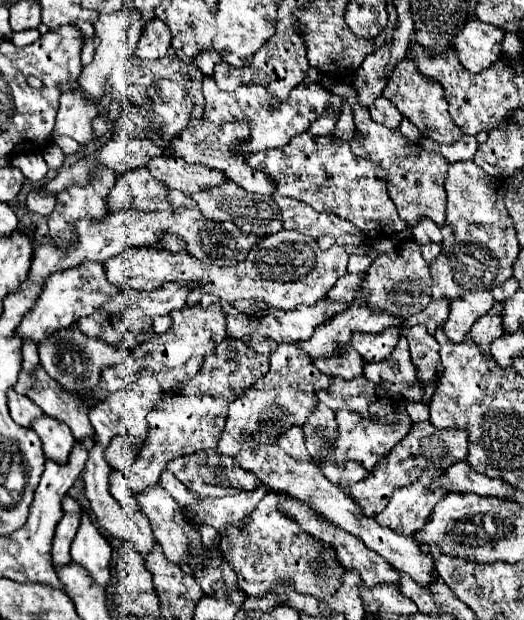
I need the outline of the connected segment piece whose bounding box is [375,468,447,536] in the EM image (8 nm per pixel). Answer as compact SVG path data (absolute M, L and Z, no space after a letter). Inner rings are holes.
M443 468L425 470L417 482L407 484L407 488L403 486L395 490L387 508L381 514L377 514L375 520L401 536L413 536L415 532L419 532L425 526L437 502L447 494L447 488L443 486L437 486L433 492L425 492L433 484L433 480L439 478L443 472Z

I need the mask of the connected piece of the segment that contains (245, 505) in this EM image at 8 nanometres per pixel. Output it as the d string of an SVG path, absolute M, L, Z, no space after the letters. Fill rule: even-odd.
M241 492L215 500L197 500L185 510L195 514L197 524L209 524L215 530L223 530L227 524L239 524L239 520L243 520L263 496L263 492Z

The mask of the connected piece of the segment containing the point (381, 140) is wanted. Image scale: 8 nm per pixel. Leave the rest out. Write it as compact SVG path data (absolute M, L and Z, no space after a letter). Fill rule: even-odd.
M333 84L331 92L337 96L345 96L349 106L353 108L355 116L355 136L351 140L351 150L357 156L363 156L371 162L377 162L387 172L387 190L391 200L395 202L399 216L411 226L417 224L419 218L431 218L437 226L443 224L443 206L445 206L445 172L447 160L437 152L427 152L419 144L409 142L399 130L383 128L381 124L373 122L369 110L361 106L355 98L355 88L351 84Z

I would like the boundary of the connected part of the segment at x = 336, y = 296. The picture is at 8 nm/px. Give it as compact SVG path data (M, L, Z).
M347 272L345 276L341 276L335 284L335 288L331 288L331 300L343 300L343 302L351 302L357 296L357 290L361 288L361 282L365 280L365 272L359 274L351 274Z

